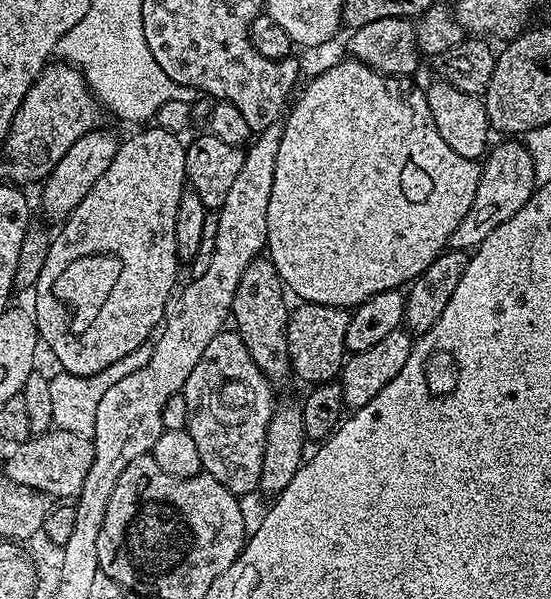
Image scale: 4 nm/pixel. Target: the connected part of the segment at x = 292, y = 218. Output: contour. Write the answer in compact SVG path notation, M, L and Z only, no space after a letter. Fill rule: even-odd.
M356 60L337 62L317 74L305 86L301 95L288 109L281 126L279 156L275 156L275 184L271 184L271 201L267 203L267 257L275 264L282 283L290 291L298 294L301 302L314 302L324 306L356 308L379 292L401 290L408 287L446 249L451 240L451 232L459 228L467 208L475 200L475 188L479 188L481 166L472 158L464 158L453 151L447 140L439 136L435 128L435 116L427 104L427 96L422 87L412 86L412 81L401 76L381 74Z

